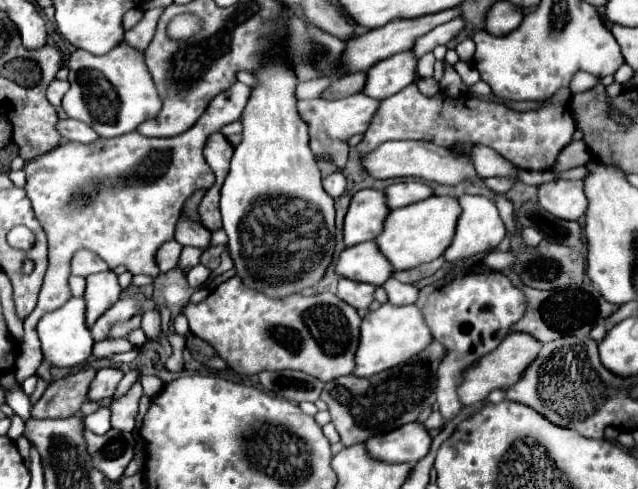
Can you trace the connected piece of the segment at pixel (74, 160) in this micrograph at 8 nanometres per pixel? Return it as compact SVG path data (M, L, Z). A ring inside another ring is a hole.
M236 82L230 90L218 94L200 120L180 136L146 138L138 132L130 132L118 138L98 138L92 144L66 142L24 166L24 190L48 236L50 266L40 290L38 306L24 320L24 344L20 344L16 360L16 380L20 384L36 374L42 360L36 332L38 320L72 298L68 278L70 260L76 250L86 248L98 254L112 270L116 266L126 266L130 274L160 274L154 256L164 242L174 240L184 202L198 188L210 188L214 184L214 172L208 168L202 154L204 144L210 134L220 132L222 126L242 118L248 98L250 88Z

